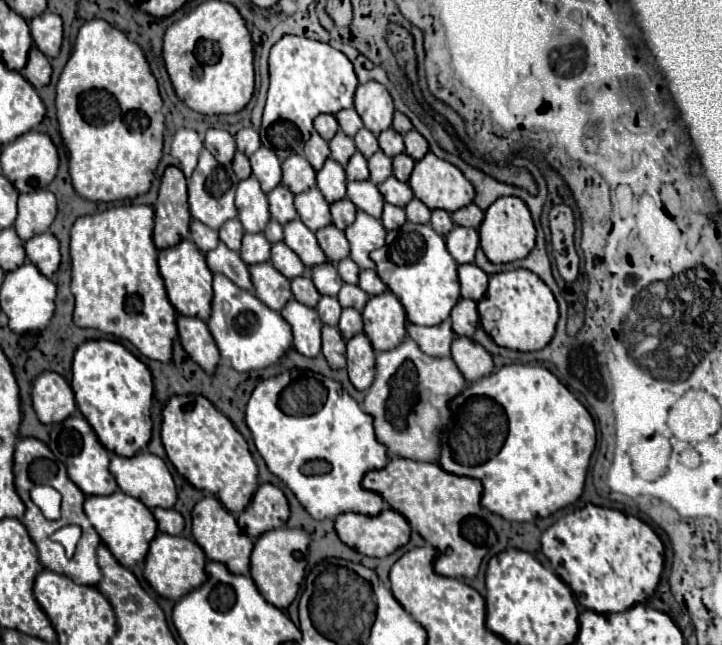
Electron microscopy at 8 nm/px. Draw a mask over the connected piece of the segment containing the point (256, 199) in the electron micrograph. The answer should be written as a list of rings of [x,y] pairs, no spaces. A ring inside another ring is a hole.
[[[248,177],[238,183],[236,209],[244,231],[248,233],[264,231],[266,223],[270,221],[270,211],[268,211],[268,199],[260,189],[256,177]]]

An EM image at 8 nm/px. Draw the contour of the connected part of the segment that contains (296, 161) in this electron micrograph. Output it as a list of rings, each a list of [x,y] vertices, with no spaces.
[[[290,155],[282,163],[282,183],[292,193],[308,191],[316,185],[316,171],[308,165],[308,161],[302,155]]]

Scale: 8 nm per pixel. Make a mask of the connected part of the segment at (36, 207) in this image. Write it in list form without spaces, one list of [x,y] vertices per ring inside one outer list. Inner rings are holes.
[[[52,191],[40,193],[22,193],[18,197],[18,217],[14,229],[20,239],[30,239],[48,231],[50,223],[56,217],[56,197]]]

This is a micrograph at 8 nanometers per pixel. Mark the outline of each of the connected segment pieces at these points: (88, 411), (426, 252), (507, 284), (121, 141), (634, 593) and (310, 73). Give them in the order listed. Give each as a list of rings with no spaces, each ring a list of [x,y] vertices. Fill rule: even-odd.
[[[108,339],[84,341],[72,361],[72,391],[78,409],[88,419],[98,435],[98,441],[116,455],[132,457],[150,441],[150,403],[152,403],[152,375],[148,367],[138,361],[120,343]]]
[[[406,221],[398,231],[388,231],[384,247],[372,251],[370,257],[376,263],[378,277],[404,305],[406,319],[410,323],[438,325],[450,317],[452,307],[460,299],[460,283],[456,273],[458,265],[446,251],[444,237],[430,225]]]
[[[514,269],[490,277],[486,295],[478,301],[478,315],[480,325],[496,345],[516,351],[538,351],[554,337],[558,303],[538,275],[528,269]]]
[[[92,19],[80,27],[72,55],[56,85],[56,115],[70,157],[70,179],[80,197],[93,202],[115,202],[142,195],[150,189],[162,157],[162,97],[142,49],[108,21]]]
[[[592,503],[550,525],[540,543],[554,573],[572,589],[574,599],[596,613],[618,613],[646,603],[660,581],[664,565],[664,545],[644,521]]]
[[[284,35],[270,49],[268,59],[268,97],[262,115],[262,135],[274,149],[302,153],[302,145],[310,139],[312,121],[320,113],[338,113],[354,105],[356,75],[354,67],[344,53],[328,43],[312,41],[306,37]]]

